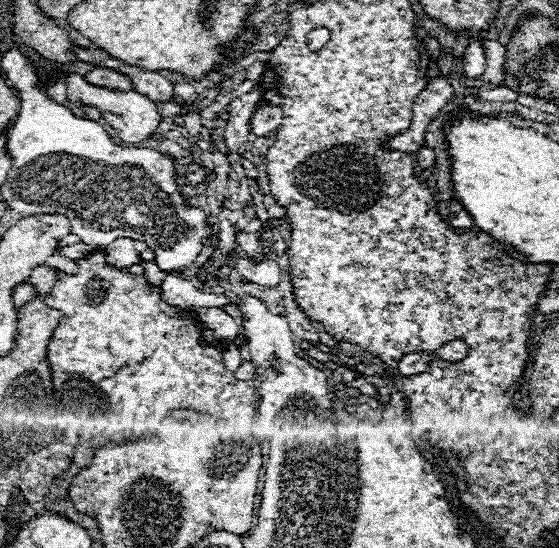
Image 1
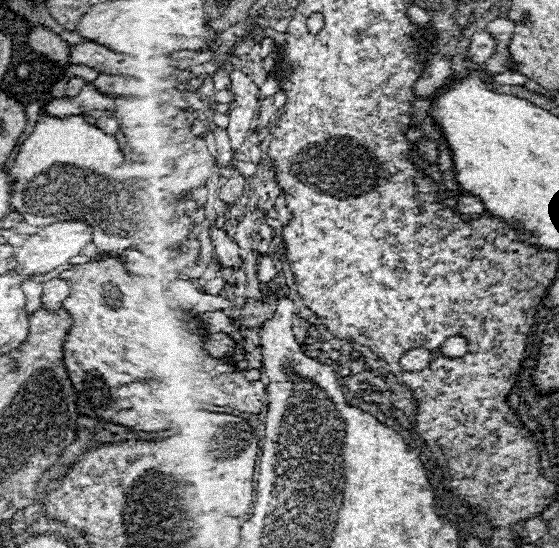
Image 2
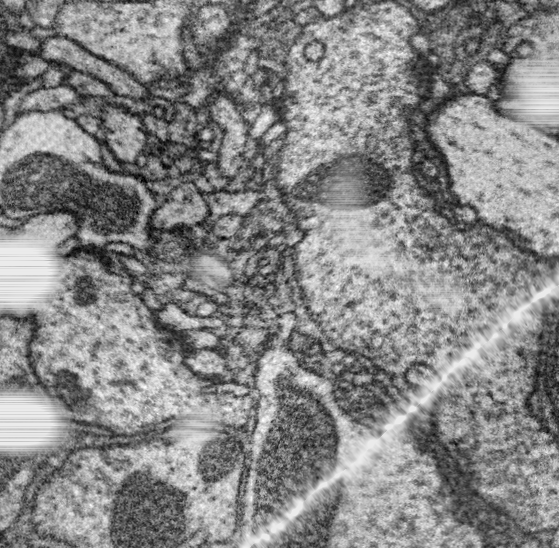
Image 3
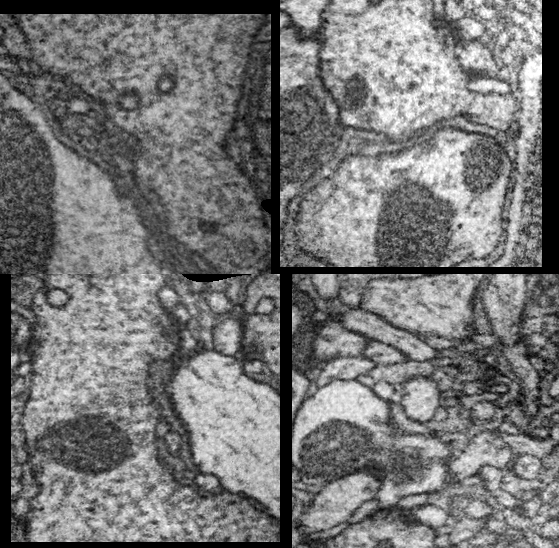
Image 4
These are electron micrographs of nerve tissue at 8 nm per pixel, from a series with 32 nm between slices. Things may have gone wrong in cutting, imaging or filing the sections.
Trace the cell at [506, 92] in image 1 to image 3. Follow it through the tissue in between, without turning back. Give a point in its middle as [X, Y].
[508, 104]

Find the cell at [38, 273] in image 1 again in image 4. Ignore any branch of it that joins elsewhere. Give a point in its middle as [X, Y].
[306, 7]

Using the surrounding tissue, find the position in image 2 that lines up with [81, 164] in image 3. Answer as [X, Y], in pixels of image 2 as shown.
[96, 169]

